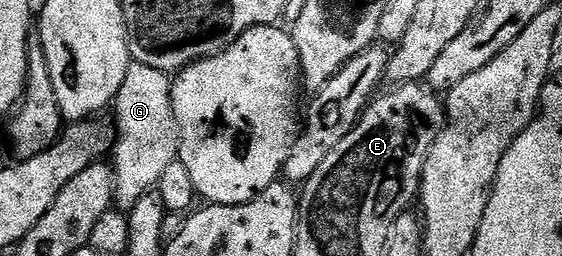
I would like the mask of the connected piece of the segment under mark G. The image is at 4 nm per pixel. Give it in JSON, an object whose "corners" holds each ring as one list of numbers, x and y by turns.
{"corners":[[132,62,127,68,125,82,115,95,115,124,113,123,113,167,115,170,114,203,129,210,146,192,158,185,161,174,179,159,179,131,171,105,172,77,153,66]]}

